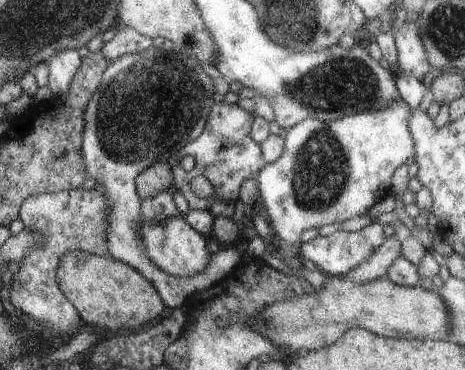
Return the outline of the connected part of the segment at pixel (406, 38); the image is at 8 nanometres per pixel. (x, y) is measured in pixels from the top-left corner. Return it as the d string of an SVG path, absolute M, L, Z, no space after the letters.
M415 21L404 22L398 29L393 29L393 34L396 48L396 61L391 67L393 73L421 79L427 71L432 71Z

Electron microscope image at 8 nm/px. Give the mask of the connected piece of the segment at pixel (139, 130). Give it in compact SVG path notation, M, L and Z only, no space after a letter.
M151 46L141 52L127 53L112 60L105 70L102 70L99 86L91 93L82 114L84 123L80 156L86 172L86 184L95 187L96 191L101 191L108 204L107 254L135 268L145 280L151 280L164 306L171 309L180 307L192 295L203 292L225 279L241 261L232 246L220 246L210 254L206 267L200 273L190 277L176 277L157 268L148 256L144 255L143 243L140 241L140 198L135 192L135 179L142 170L153 163L177 156L179 148L201 134L205 116L213 102L212 95L215 93L212 84L212 79L195 61L177 58L171 51Z

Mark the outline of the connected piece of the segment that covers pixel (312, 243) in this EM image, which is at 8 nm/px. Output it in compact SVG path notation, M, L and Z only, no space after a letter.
M372 220L371 224L363 226L360 230L343 232L335 231L327 236L317 235L315 238L301 243L299 247L299 256L306 263L314 264L317 270L326 276L344 276L344 274L363 262L388 235L389 230L386 226L380 224L377 220Z

